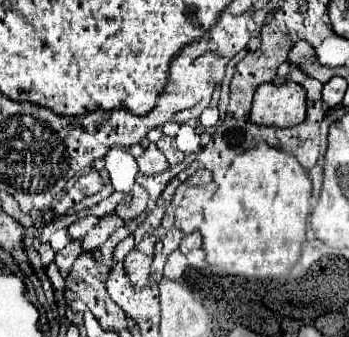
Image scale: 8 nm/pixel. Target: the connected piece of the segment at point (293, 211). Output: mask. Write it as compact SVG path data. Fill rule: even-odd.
M260 142L258 146L254 146L254 148L246 150L246 152L242 152L240 156L236 156L234 162L232 162L232 166L228 168L224 180L218 184L214 196L206 204L206 208L204 208L204 220L202 220L200 228L198 228L200 234L202 234L202 240L204 240L202 248L206 250L208 264L218 266L226 274L236 274L236 276L244 276L244 278L270 278L272 280L272 278L280 278L280 276L290 274L292 266L298 262L300 252L302 252L302 244L304 244L304 236L306 236L306 220L308 220L308 214L310 214L310 198L312 198L310 194L312 194L312 180L308 178L306 170L300 166L300 162L292 154L280 152L280 150L272 148L272 146L268 146L266 142Z

